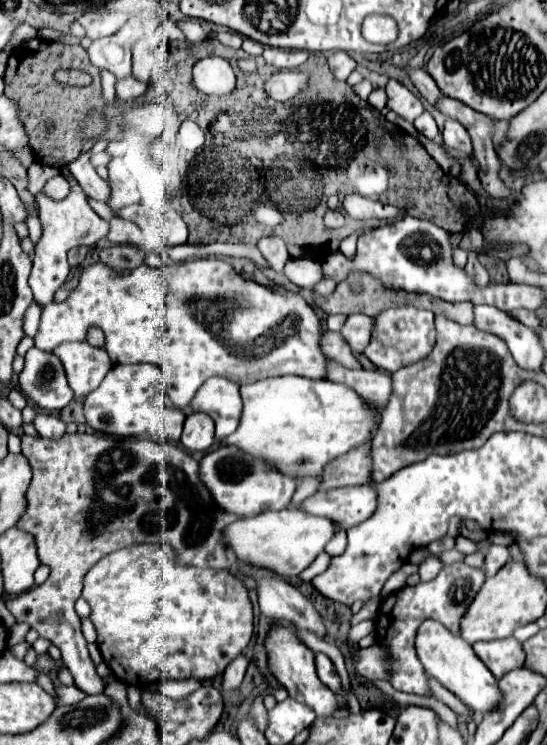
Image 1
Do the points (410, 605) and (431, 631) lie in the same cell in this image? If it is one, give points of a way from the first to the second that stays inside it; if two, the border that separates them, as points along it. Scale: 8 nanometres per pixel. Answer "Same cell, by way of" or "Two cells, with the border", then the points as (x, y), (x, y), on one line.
Two cells, with the border (418, 656), (415, 640), (420, 625), (425, 620), (437, 621), (444, 625), (449, 632), (456, 635), (459, 634)

